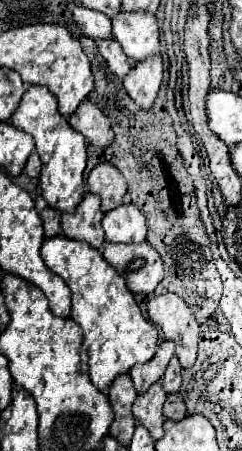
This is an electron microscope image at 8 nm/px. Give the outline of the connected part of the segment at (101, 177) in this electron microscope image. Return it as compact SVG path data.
M101 162L89 172L87 190L101 196L101 210L107 212L123 204L127 182L119 168L115 168L111 162Z

